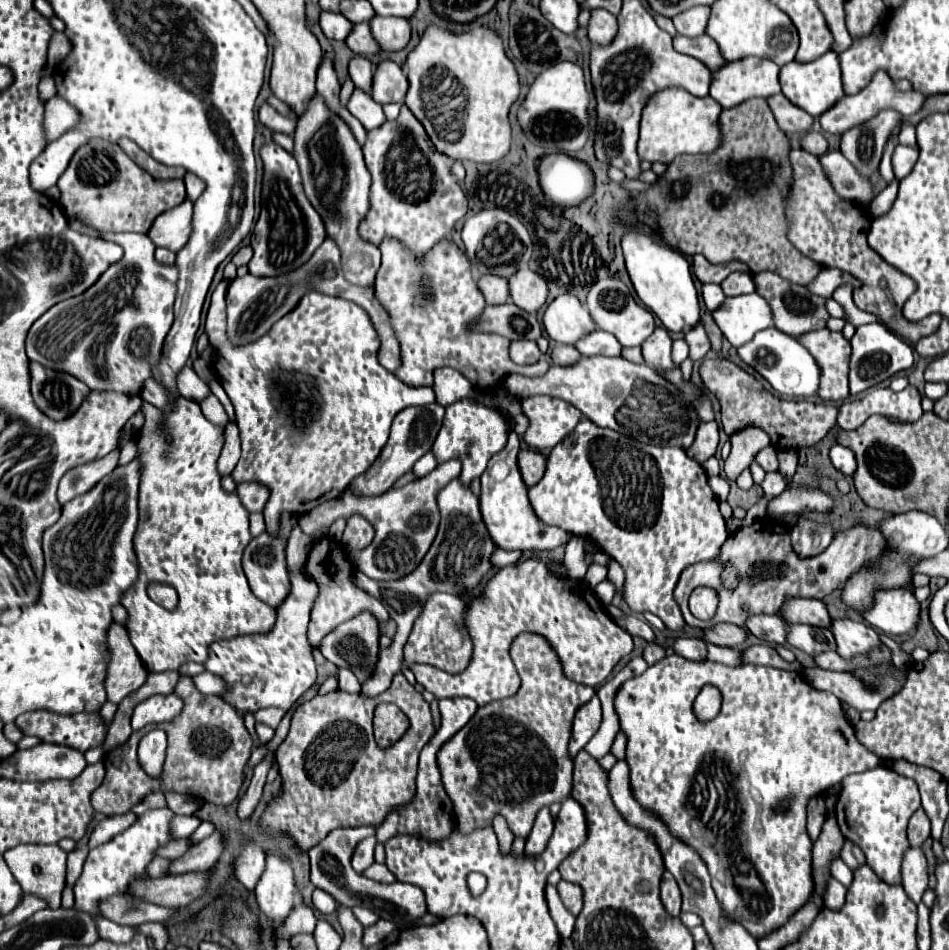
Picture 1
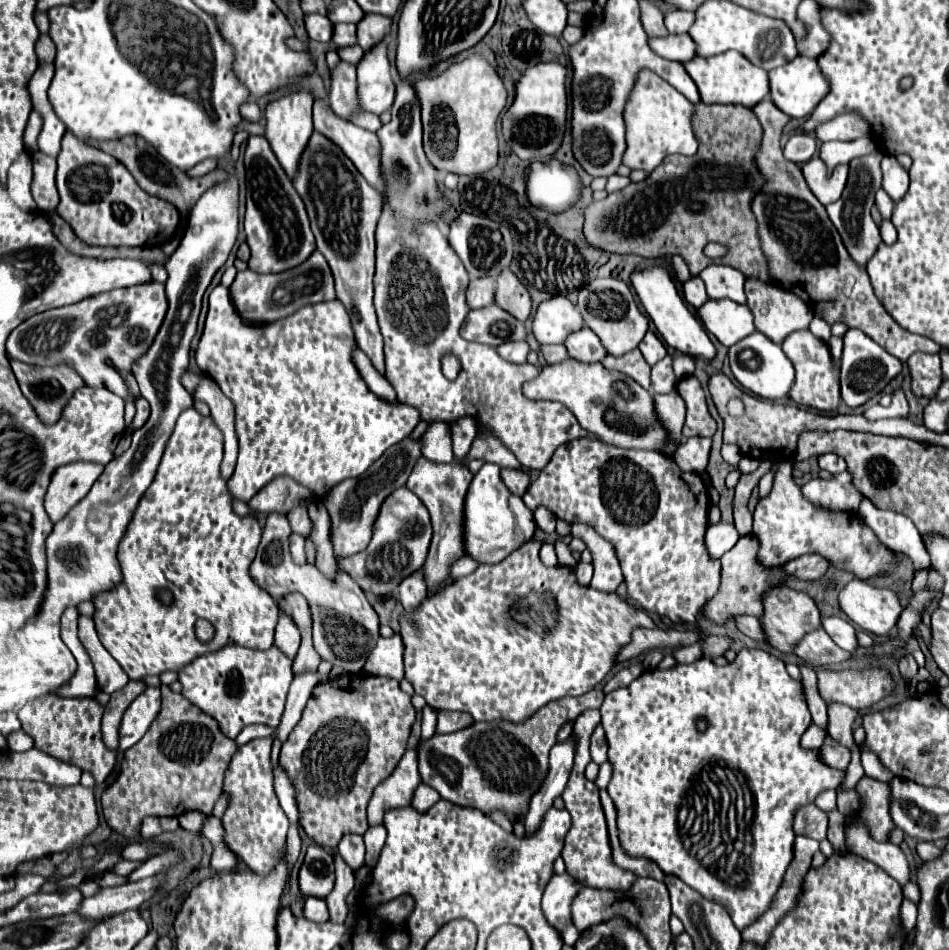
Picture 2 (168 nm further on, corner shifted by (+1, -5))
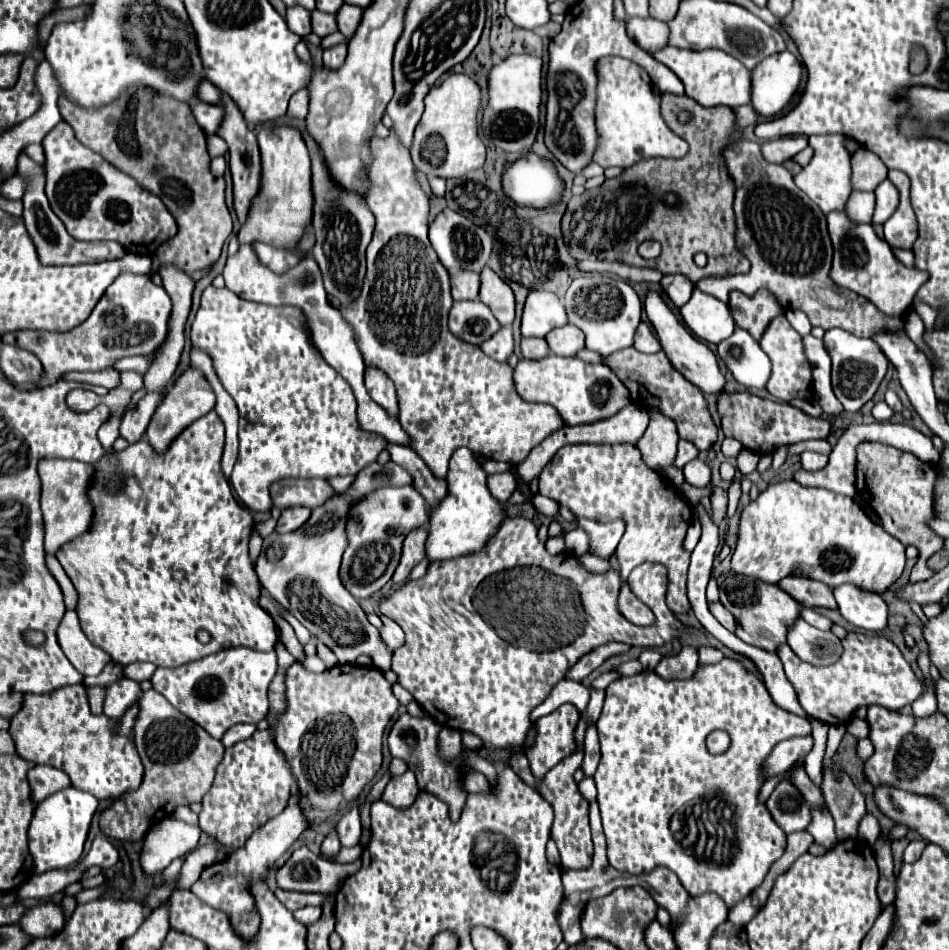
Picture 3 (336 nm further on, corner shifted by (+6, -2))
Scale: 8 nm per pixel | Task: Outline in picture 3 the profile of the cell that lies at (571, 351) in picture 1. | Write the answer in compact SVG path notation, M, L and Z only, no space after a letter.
M535 337L521 339L521 355L525 359L543 359L547 353L549 353L549 347L545 339L535 339Z

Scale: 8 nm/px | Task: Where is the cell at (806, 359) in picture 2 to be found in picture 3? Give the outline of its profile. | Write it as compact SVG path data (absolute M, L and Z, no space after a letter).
M779 315L771 319L771 325L759 339L761 349L771 357L771 381L767 381L767 391L781 399L781 401L791 401L791 399L809 399L813 397L813 379L811 379L811 365L805 359L803 345L801 345L801 335L789 325L789 321Z

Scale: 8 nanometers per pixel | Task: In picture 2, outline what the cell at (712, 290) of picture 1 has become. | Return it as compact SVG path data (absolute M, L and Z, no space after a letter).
M698 276L690 278L688 282L684 282L682 290L684 290L684 300L686 300L688 304L692 304L694 308L704 306L706 300L708 300L708 294L706 294L706 288L704 288L704 282L702 282Z

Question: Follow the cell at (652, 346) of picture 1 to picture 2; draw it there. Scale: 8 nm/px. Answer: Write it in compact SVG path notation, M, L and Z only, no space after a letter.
M648 330L648 332L646 332L646 336L642 338L642 342L640 342L638 348L640 348L644 360L646 360L650 366L654 366L656 362L660 362L660 360L666 356L666 346L664 346L662 340L654 334L654 330Z

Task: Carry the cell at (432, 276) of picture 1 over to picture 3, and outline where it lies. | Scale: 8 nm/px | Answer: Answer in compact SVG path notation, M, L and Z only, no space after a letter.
M395 135L385 141L371 141L371 149L373 163L369 169L371 189L367 205L375 215L375 233L367 247L367 275L363 289L359 297L341 311L341 317L355 329L355 341L363 353L365 367L381 369L395 383L399 421L411 437L409 447L425 461L435 477L443 479L447 475L447 463L459 447L467 447L485 459L519 465L533 447L541 445L545 437L563 427L563 419L551 405L537 405L519 399L513 385L513 369L507 363L483 355L479 347L457 339L449 331L447 315L453 305L449 275L427 239L429 199L415 179L409 149L403 149Z

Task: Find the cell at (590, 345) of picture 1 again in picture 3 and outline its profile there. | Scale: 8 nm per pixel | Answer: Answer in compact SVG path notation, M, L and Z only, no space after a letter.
M563 325L559 329L553 329L545 337L549 351L559 357L573 357L579 349L585 347L585 337L575 325Z

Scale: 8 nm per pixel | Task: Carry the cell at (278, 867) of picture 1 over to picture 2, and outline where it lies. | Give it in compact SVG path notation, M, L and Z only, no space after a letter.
M256 738L238 748L230 768L226 770L224 792L232 796L228 810L222 816L226 828L228 846L238 854L238 858L254 872L264 876L264 868L276 868L286 844L288 818L280 808L272 786L272 766L270 766L272 738Z

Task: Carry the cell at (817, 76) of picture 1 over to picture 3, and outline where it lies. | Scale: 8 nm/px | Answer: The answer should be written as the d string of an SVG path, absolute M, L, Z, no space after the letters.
M789 51L765 57L751 71L751 105L763 117L773 117L779 113L801 83L801 63Z

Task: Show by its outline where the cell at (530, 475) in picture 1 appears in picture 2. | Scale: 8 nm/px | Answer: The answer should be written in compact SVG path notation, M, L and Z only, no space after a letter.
M502 468L500 472L504 484L510 488L512 494L522 496L526 492L526 488L530 486L530 474L526 470L516 470L516 468Z

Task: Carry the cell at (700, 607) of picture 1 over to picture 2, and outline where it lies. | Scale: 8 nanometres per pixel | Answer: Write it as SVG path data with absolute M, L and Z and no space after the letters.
M584 436L554 452L552 460L542 468L522 500L530 510L544 506L568 524L584 522L614 544L624 572L628 600L634 600L638 608L650 614L666 616L674 624L694 624L702 604L720 590L720 560L708 554L704 540L710 506L708 490L698 474L682 472L672 456L650 450L626 450Z

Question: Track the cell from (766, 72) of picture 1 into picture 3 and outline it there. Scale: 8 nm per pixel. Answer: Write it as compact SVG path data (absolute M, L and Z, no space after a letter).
M663 47L649 55L657 57L659 63L667 65L683 81L685 93L703 107L725 105L725 107L737 109L751 101L751 73L747 71L743 63L739 63L729 53L723 53L721 49L687 51L687 49L677 49L677 47Z

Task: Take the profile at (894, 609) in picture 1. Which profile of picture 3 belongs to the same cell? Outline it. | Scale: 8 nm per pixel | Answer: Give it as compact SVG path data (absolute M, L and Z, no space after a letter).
M841 585L833 589L841 615L859 629L881 631L887 627L887 605L881 595L859 589L857 585Z

